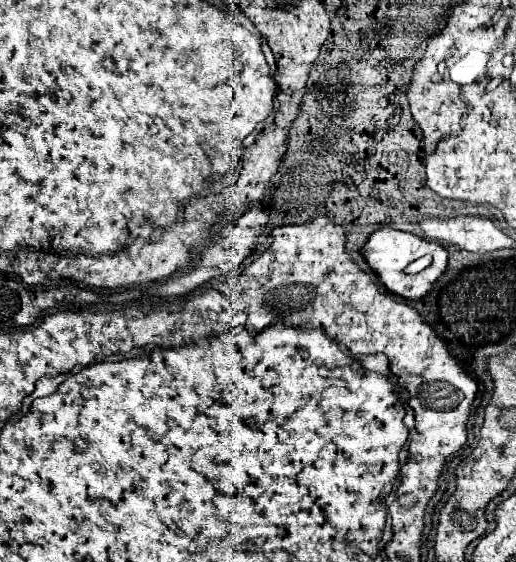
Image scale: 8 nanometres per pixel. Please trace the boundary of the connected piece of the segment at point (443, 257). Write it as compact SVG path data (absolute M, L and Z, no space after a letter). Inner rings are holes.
M379 228L379 230L375 230L367 238L367 242L363 244L361 256L377 272L379 280L385 284L385 288L389 292L399 294L399 296L403 296L407 300L417 300L417 298L425 296L429 292L429 288L433 286L433 280L437 280L441 276L441 272L445 270L445 264L447 264L447 250L439 242L425 240L421 236L415 236L415 234L409 234L409 232L401 232L401 230L395 230L395 228ZM423 254L431 254L433 256L431 266L425 268L419 274L407 274L405 266L411 260L415 260L415 258L419 258Z

